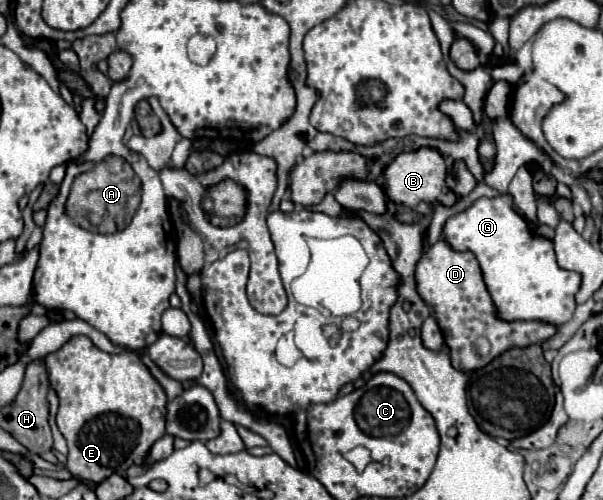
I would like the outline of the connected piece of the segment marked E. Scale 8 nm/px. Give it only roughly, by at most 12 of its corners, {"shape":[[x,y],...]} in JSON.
{"shape":[[136,352],[42,358],[70,474],[144,464],[166,394]]}

